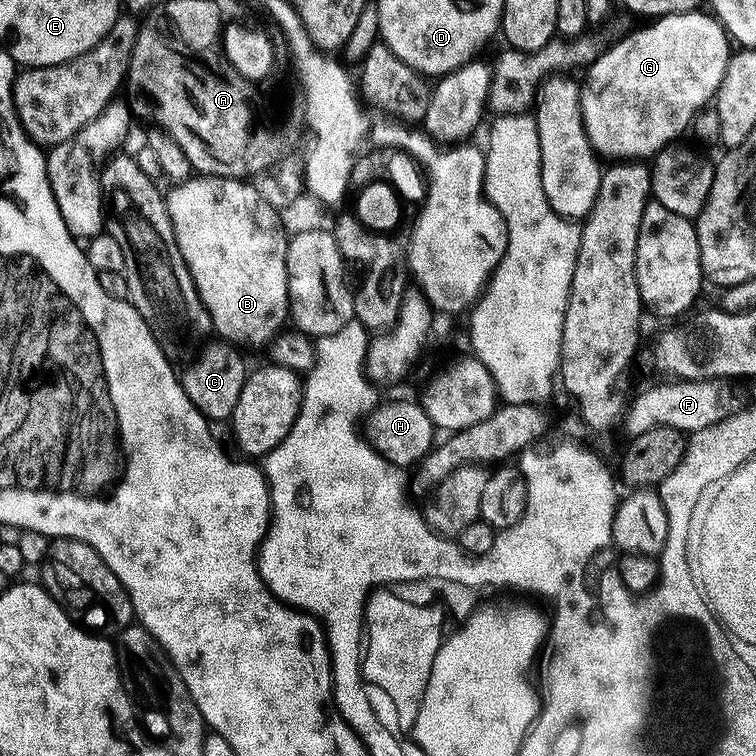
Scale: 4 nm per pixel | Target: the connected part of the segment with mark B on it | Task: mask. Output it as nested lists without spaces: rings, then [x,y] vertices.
[[[196,174],[173,183],[171,187],[167,189],[166,199],[174,238],[210,314],[215,335],[236,346],[267,345],[272,336],[285,327],[290,316],[286,278],[289,237],[284,236],[284,228],[280,225],[281,213],[264,198],[255,183],[240,178]]]

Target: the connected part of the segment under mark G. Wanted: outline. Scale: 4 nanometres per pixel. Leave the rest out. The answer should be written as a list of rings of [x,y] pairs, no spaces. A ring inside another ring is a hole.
[[[705,12],[657,16],[645,23],[645,28],[622,37],[613,48],[605,47],[598,59],[587,65],[588,77],[580,84],[580,114],[597,157],[609,156],[612,162],[640,162],[655,157],[665,146],[679,141],[699,112],[713,103],[728,65],[730,37],[715,15]]]

